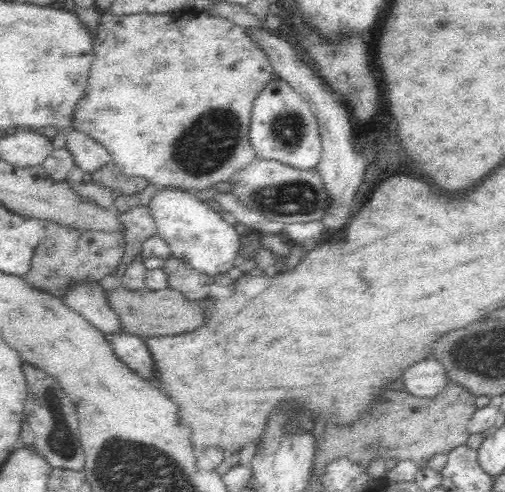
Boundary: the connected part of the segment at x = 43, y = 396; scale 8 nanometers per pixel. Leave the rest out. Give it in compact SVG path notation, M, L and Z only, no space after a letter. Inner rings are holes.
M23 362L22 370L27 382L27 400L23 407L24 417L18 446L30 448L34 454L46 460L50 468L82 471L86 464L86 455L81 445L79 423L73 403L58 382L44 374L40 368Z

